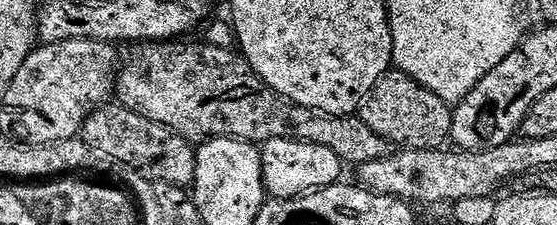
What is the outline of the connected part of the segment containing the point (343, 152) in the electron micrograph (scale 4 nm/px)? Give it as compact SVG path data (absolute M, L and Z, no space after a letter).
M170 40L168 42L150 42L142 45L129 59L124 59L115 78L115 98L125 109L163 124L169 130L198 143L211 138L234 138L240 142L264 144L276 138L290 138L296 142L310 142L323 148L331 148L342 163L353 162L354 167L365 162L383 160L391 152L391 143L383 136L375 136L359 116L348 114L324 114L321 110L312 110L294 102L288 102L266 84L244 56L232 49L224 50L210 46L204 41Z

